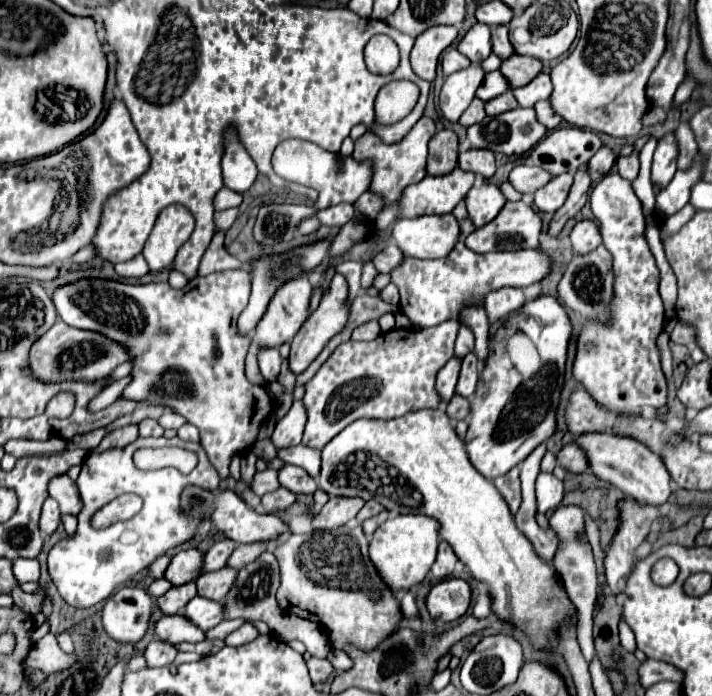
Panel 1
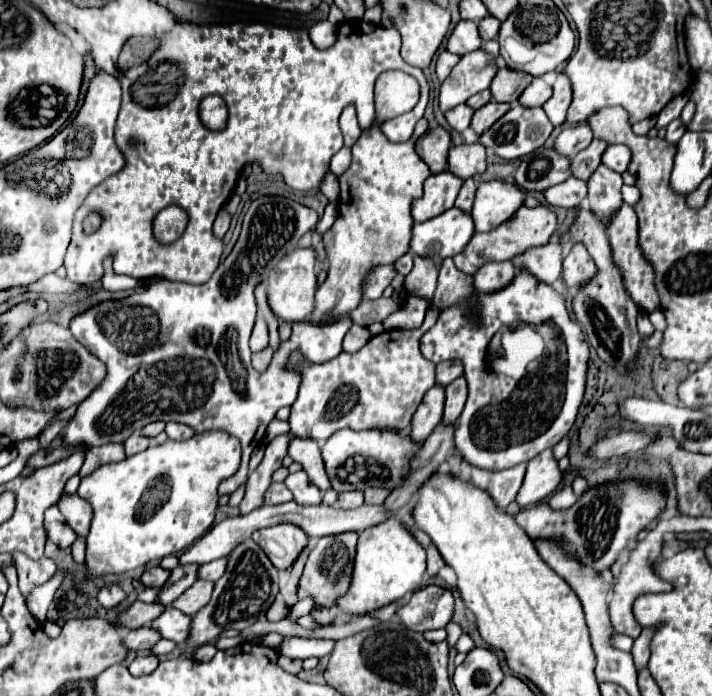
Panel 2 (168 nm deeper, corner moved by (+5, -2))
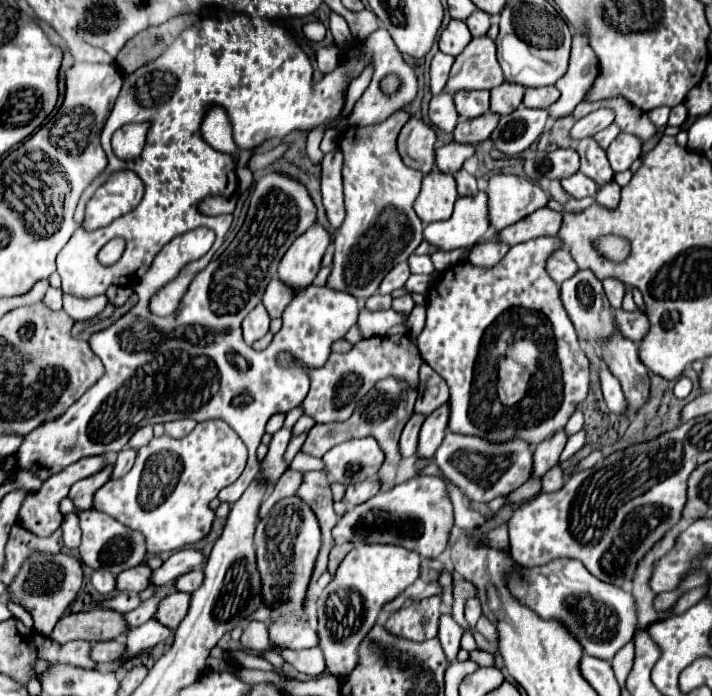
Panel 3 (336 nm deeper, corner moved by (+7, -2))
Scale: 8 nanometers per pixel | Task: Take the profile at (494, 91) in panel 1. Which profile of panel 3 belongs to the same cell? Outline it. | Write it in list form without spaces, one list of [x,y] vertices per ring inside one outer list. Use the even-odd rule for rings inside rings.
[[[457,91],[453,101],[461,119],[475,119],[489,111],[489,91]]]

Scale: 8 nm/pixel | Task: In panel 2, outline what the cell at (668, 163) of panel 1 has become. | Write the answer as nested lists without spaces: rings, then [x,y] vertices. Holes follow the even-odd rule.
[[[675,119],[675,121],[671,121],[669,125],[667,125],[667,135],[665,135],[665,141],[667,143],[671,143],[671,145],[677,145],[679,143],[679,139],[683,137],[683,133],[685,133],[687,129],[683,127],[683,123],[679,121],[679,119]]]

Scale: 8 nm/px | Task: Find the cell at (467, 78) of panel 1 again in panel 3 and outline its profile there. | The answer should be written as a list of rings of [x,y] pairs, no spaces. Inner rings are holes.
[[[473,37],[463,53],[455,57],[445,91],[453,93],[463,89],[493,89],[501,85],[505,79],[495,55],[497,47],[491,37]]]

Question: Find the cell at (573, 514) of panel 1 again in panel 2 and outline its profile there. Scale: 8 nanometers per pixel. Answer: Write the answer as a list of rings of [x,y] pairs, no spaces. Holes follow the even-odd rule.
[[[561,487],[561,491],[557,491],[555,495],[551,495],[551,499],[547,499],[549,505],[555,509],[555,511],[565,511],[567,507],[573,507],[573,503],[577,501],[575,493],[571,487]]]

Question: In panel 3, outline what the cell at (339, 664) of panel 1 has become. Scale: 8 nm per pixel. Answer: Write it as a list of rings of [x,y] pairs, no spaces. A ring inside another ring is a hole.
[[[319,647],[305,649],[305,651],[289,651],[289,649],[283,649],[281,655],[297,671],[301,671],[301,673],[305,673],[309,677],[319,677],[325,671],[325,661],[323,661],[323,655],[321,655],[321,649]]]

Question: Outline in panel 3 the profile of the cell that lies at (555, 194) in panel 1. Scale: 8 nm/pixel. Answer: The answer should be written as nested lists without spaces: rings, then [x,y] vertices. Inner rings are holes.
[[[577,171],[571,177],[561,179],[561,185],[565,187],[565,191],[569,195],[573,195],[575,199],[583,199],[583,197],[595,197],[597,195],[597,183],[593,179],[589,179],[587,175],[583,175],[581,171]]]

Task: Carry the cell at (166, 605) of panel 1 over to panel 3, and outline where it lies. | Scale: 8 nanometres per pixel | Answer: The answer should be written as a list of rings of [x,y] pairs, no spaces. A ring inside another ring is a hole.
[[[91,609],[87,613],[71,613],[61,617],[47,637],[57,643],[67,643],[73,639],[83,641],[109,641],[125,633],[123,615],[111,609]]]

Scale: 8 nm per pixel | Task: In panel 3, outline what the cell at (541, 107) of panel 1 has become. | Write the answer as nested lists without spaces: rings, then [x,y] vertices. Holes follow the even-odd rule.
[[[579,31],[573,33],[573,47],[571,47],[571,61],[567,73],[555,83],[555,87],[561,91],[559,101],[555,101],[549,107],[551,119],[557,119],[559,115],[573,113],[575,105],[585,99],[589,89],[593,87],[595,79],[599,77],[597,57],[589,45],[589,37],[581,35]]]

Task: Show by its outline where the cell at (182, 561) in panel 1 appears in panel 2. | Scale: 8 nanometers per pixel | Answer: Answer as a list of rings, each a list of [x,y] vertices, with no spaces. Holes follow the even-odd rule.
[[[151,567],[149,571],[143,573],[141,581],[143,581],[143,585],[147,585],[147,587],[163,587],[163,585],[167,583],[169,575],[171,575],[171,571],[167,571],[167,569],[163,569],[163,567]]]

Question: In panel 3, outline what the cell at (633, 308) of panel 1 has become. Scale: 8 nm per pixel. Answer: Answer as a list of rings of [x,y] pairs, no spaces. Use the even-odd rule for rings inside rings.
[[[593,137],[579,139],[575,145],[575,151],[581,157],[581,173],[589,175],[597,185],[613,179],[615,173],[607,161],[605,149],[601,149]]]

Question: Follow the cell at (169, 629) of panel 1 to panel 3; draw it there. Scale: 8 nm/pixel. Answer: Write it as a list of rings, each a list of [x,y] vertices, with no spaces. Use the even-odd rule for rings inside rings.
[[[101,641],[91,645],[91,659],[95,663],[111,663],[125,651],[125,645],[119,641]]]

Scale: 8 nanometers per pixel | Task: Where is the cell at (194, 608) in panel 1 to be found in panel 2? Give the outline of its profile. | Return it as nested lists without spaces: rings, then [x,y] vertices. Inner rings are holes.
[[[167,607],[167,611],[163,611],[163,615],[159,615],[159,619],[151,623],[151,627],[159,629],[159,633],[165,639],[171,639],[177,645],[183,645],[189,639],[191,621],[193,621],[191,615],[185,615],[183,611],[177,611],[175,607]]]

